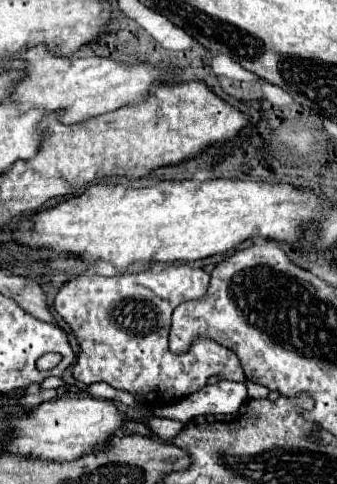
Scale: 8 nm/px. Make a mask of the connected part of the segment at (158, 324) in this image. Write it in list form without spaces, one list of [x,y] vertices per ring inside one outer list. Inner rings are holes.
[[[187,264],[181,266],[181,296],[179,292],[169,292],[169,300],[135,282],[133,274],[127,272],[111,278],[83,274],[69,280],[57,292],[53,306],[57,314],[71,326],[77,344],[81,346],[77,364],[73,366],[73,378],[87,386],[95,382],[107,382],[117,390],[141,394],[139,400],[149,408],[169,406],[199,392],[209,384],[211,376],[243,382],[245,374],[233,350],[227,350],[207,338],[195,342],[187,354],[175,356],[169,352],[171,314],[175,306],[187,300],[203,298],[207,286],[209,274]],[[117,306],[123,306],[123,322],[119,322],[115,316]]]

